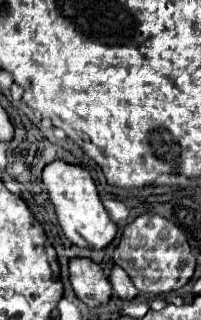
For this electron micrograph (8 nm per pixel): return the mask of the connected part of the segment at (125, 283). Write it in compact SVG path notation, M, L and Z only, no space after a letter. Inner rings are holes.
M115 265L115 267L111 269L109 279L111 279L113 291L115 291L115 295L117 295L119 299L127 299L127 301L131 301L131 299L135 299L135 297L139 295L139 291L133 287L133 281L129 279L129 275L127 275L121 267Z

